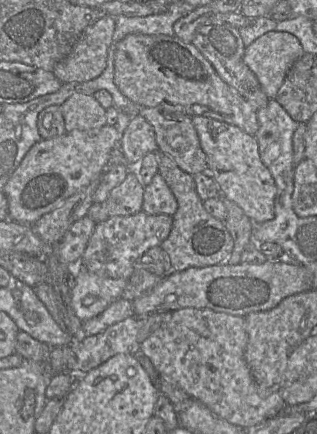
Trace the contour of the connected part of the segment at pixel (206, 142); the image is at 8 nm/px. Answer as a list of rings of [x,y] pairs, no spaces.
[[[194,116],[192,123],[201,148],[207,158],[207,169],[219,187],[219,194],[237,204],[253,223],[263,223],[275,217],[275,181],[260,159],[255,136],[239,127],[205,117]]]

